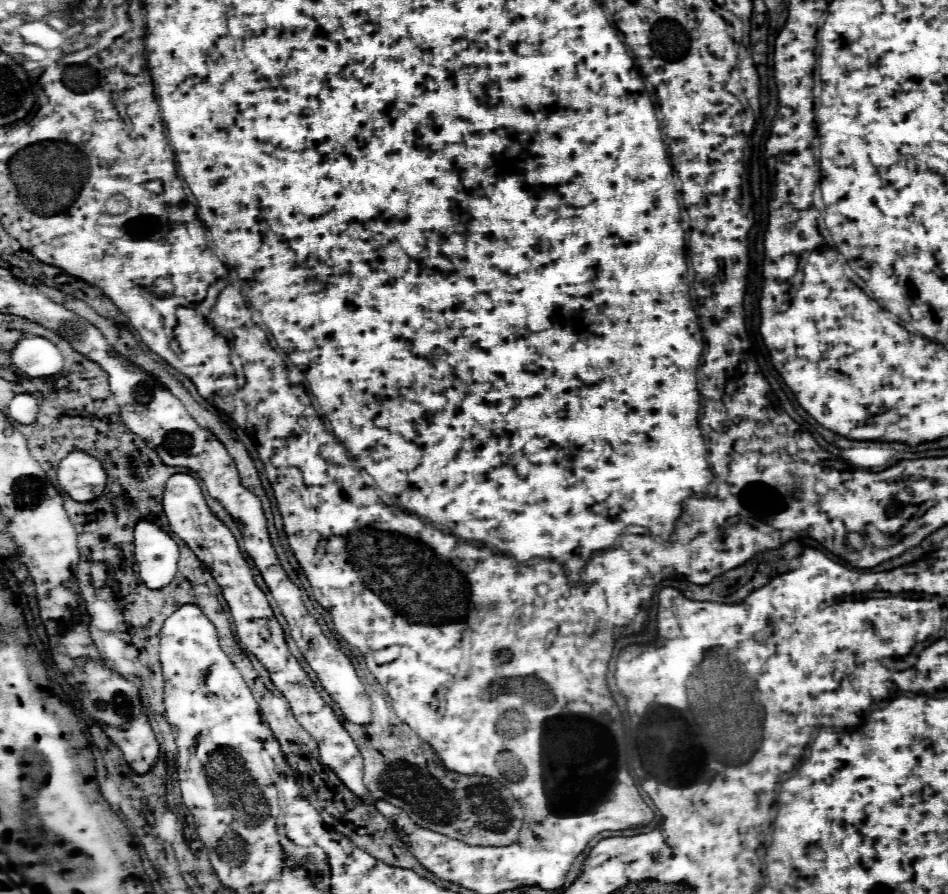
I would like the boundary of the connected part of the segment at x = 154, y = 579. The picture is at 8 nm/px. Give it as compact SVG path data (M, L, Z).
M148 514L134 526L134 558L148 588L164 588L176 576L178 544L162 530L158 518Z

